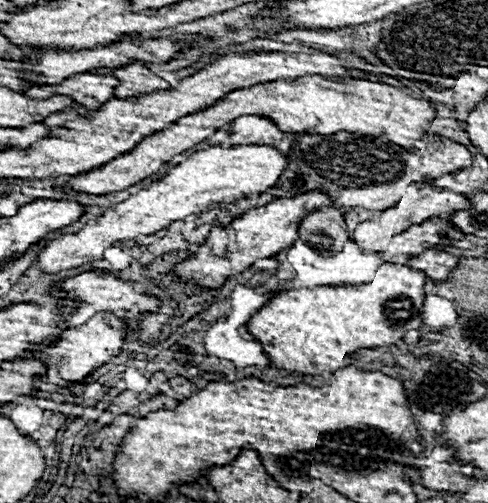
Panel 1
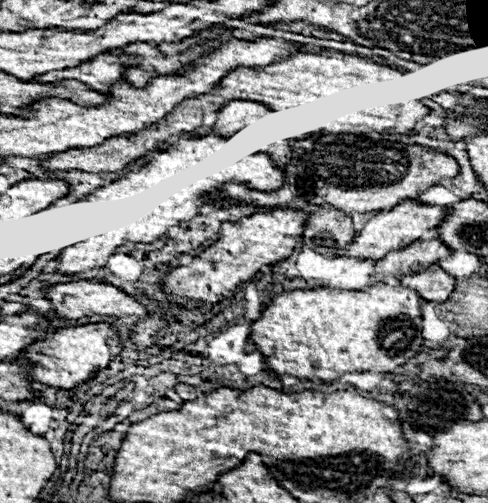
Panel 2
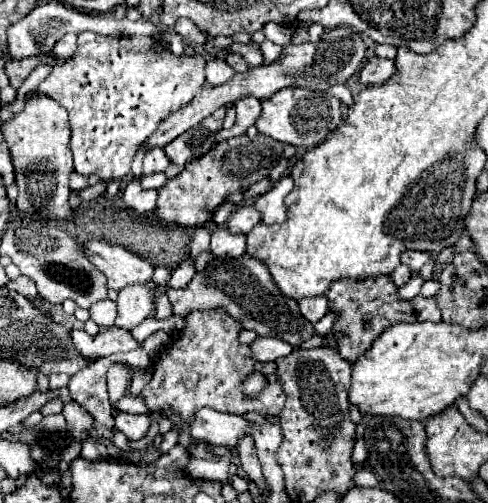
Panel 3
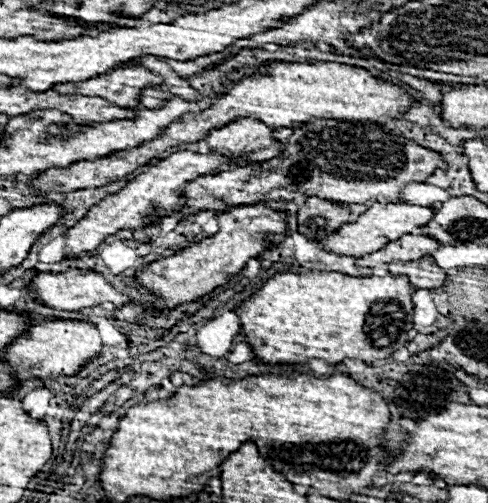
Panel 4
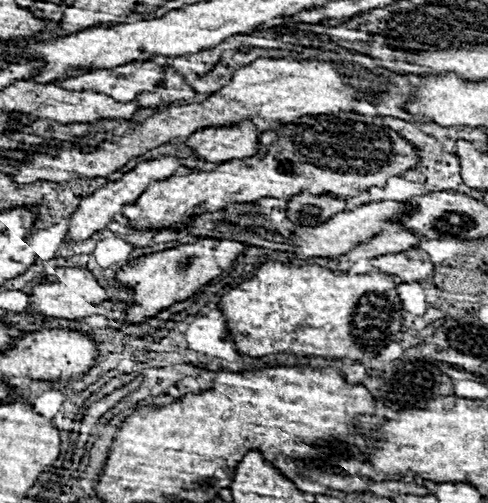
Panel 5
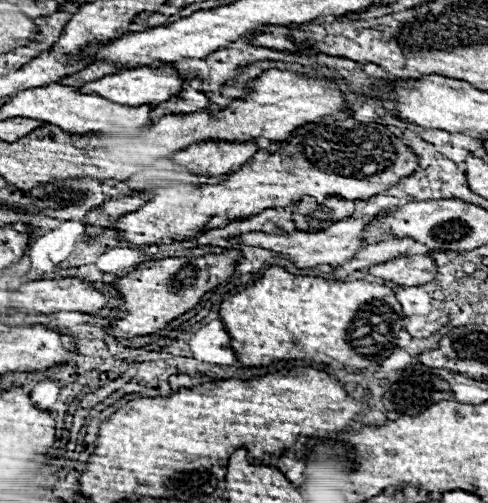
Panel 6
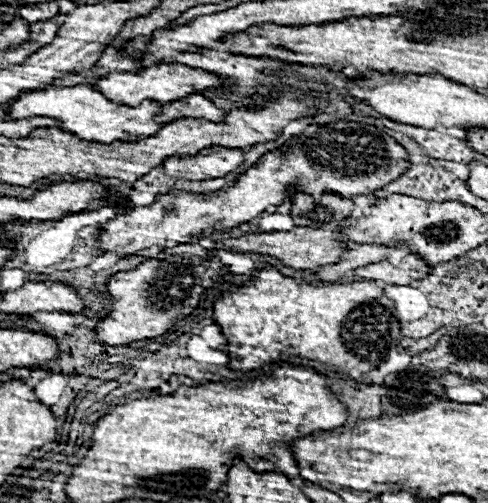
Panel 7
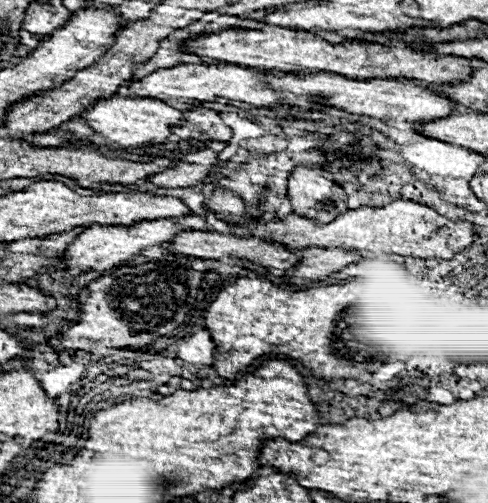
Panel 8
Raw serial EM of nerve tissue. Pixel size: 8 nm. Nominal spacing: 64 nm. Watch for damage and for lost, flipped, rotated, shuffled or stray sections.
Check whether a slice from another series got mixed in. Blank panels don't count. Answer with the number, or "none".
3

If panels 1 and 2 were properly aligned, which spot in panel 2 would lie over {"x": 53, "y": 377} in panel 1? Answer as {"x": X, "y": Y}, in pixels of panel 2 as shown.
{"x": 60, "y": 379}

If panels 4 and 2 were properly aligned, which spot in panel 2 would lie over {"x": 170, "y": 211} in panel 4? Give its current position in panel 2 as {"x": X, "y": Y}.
{"x": 173, "y": 219}

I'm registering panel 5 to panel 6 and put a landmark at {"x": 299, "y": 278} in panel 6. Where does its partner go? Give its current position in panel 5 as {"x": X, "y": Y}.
{"x": 291, "y": 272}

